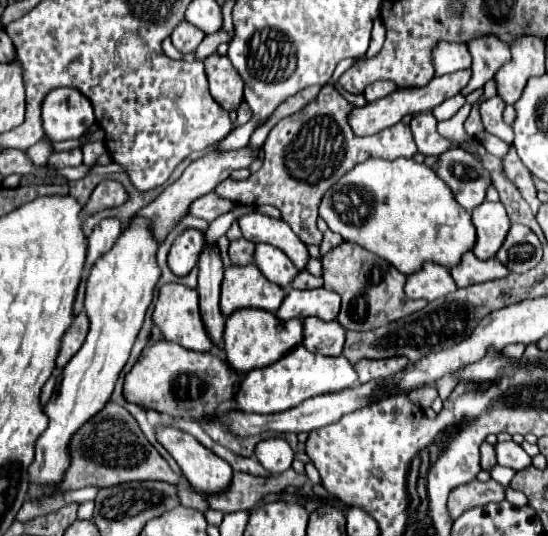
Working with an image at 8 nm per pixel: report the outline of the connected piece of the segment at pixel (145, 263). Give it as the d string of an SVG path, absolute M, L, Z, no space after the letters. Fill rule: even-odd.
M135 216L129 218L127 226L121 228L115 246L93 264L85 288L85 310L91 322L89 334L81 350L63 368L59 384L55 386L51 400L45 404L49 426L39 436L35 444L35 460L29 466L31 498L49 496L53 492L53 486L63 478L63 472L69 466L67 444L71 436L107 404L119 372L123 370L131 346L143 326L143 318L153 300L157 280L161 278L161 270L157 266L157 248L159 242L151 232L149 220Z

